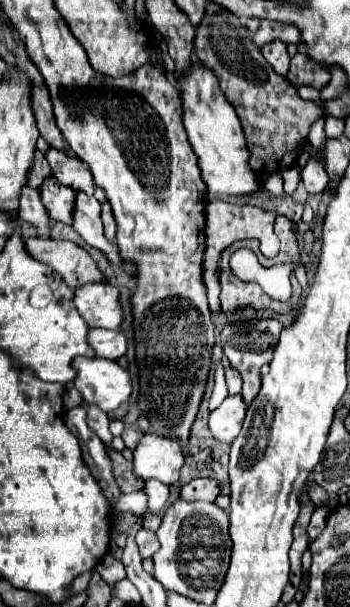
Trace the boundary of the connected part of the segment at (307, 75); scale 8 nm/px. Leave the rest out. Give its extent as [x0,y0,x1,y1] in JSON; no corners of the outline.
[287,53,331,89]

